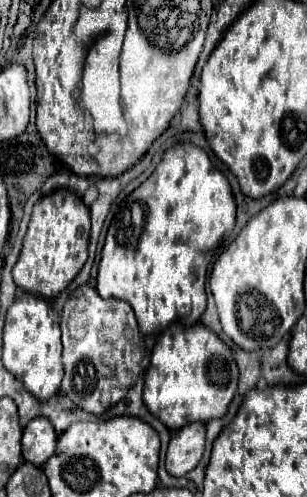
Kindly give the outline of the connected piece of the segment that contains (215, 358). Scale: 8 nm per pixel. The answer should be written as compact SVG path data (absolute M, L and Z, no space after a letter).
M171 324L163 330L153 348L151 364L145 372L143 400L149 412L165 422L167 428L179 430L189 422L205 424L213 418L223 418L237 392L237 382L239 370L233 352L215 332L203 324L193 324L189 328Z

